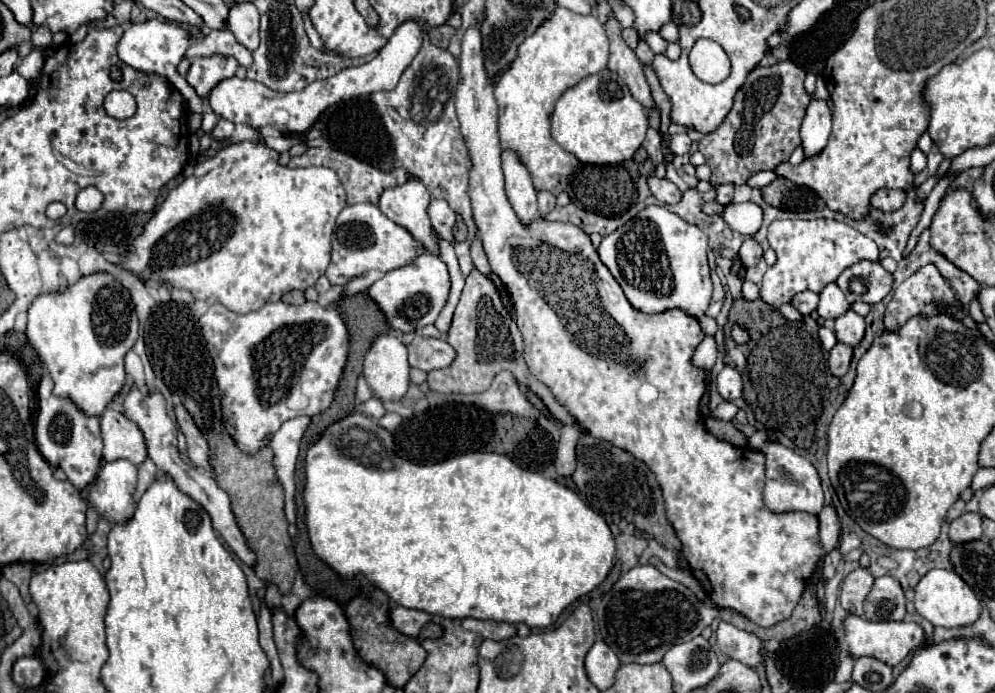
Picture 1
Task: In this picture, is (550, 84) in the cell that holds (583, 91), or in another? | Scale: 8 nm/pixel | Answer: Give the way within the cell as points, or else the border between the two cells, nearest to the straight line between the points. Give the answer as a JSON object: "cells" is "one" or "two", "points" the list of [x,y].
{"cells":"two","points":[[556,141],[551,135],[551,125],[553,111],[561,95],[569,87],[574,87],[581,79],[599,73],[599,71],[606,68]]}

